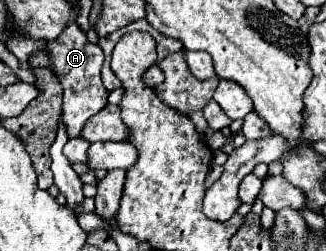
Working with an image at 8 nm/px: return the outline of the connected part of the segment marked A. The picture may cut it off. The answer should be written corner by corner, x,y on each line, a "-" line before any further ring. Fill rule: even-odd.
74,23
68,25
62,35
58,35
54,41
48,43
48,57
50,57
50,67
54,75
60,79
62,89
64,89
64,113
62,121
66,125
66,133
70,139
80,137
86,121
100,113
108,105
108,95
110,91
104,87
100,69
102,69
102,49
98,45
92,45
86,39
86,33

